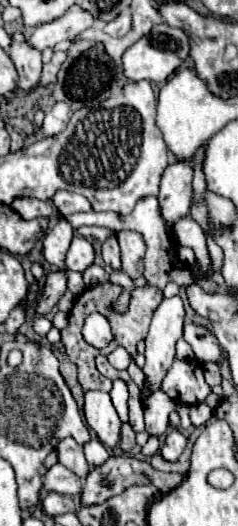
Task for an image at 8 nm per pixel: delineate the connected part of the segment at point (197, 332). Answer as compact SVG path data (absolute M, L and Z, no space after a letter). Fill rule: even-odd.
M186 323L184 325L184 339L190 343L190 347L194 349L194 355L208 363L208 361L216 361L222 353L220 343L216 341L216 337L202 325L194 325L194 323Z

